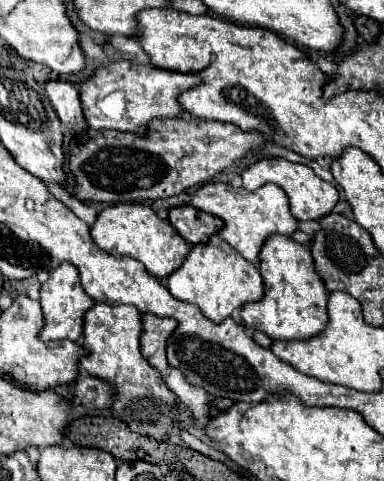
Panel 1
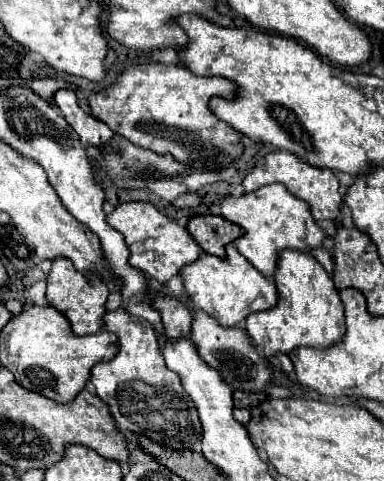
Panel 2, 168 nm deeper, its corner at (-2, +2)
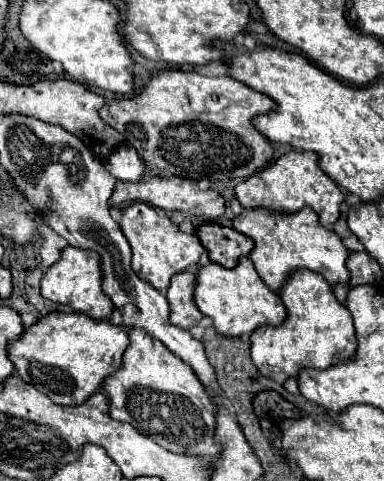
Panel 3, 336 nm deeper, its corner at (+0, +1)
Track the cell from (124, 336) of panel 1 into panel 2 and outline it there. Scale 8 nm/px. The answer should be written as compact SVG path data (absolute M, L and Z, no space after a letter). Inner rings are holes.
M120 307L116 311L106 311L104 329L116 333L118 353L110 361L94 365L90 381L96 387L96 395L110 407L118 429L128 439L148 437L172 449L192 449L192 443L200 439L200 419L178 375L162 361L154 327L146 319L134 317Z

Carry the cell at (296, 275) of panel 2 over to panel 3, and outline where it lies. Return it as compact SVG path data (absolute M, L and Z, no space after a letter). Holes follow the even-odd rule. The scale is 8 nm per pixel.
M298 270L290 276L290 280L284 284L282 292L280 292L286 310L288 310L288 318L280 324L280 326L260 326L252 332L250 336L250 358L254 362L254 366L260 370L260 374L264 374L266 378L272 378L278 384L284 384L288 378L298 378L298 372L304 368L330 368L338 362L346 362L348 358L356 356L356 334L354 334L354 324L352 324L352 314L348 312L346 306L342 306L332 288L328 286L328 282L324 280L322 274L318 272L310 272L310 270Z

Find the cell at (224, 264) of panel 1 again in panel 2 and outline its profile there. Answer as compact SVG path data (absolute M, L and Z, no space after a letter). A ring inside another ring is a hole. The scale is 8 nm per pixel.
M226 245L226 257L214 257L202 251L194 263L184 265L180 269L180 277L184 281L184 291L190 297L190 303L206 311L222 327L232 327L244 321L250 313L266 311L274 307L278 301L274 281L270 277L264 277L258 269L254 269L250 261L238 253L234 245Z

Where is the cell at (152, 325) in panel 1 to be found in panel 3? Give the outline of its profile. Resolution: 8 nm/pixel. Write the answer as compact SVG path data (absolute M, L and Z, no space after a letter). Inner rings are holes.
M180 272L172 276L170 288L166 292L170 304L170 322L184 330L192 328L202 318L202 312L194 302L194 288L196 276L190 272Z

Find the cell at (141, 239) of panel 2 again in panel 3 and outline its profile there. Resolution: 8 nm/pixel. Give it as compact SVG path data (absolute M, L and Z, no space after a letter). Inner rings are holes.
M144 202L130 204L122 214L120 226L132 248L132 270L156 290L164 292L174 274L198 264L200 256L204 254L204 246L196 234L182 232L164 212L158 212Z

